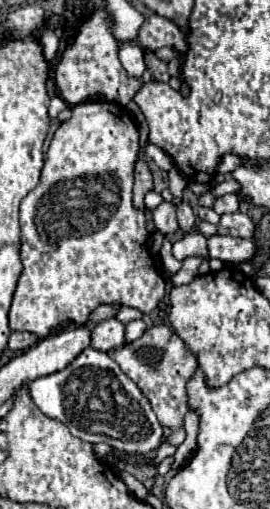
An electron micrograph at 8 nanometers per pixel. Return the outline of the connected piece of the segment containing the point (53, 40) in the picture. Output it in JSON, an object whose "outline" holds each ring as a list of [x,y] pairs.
{"outline":[[[45,29],[43,37],[41,37],[41,45],[43,45],[43,53],[45,53],[47,61],[57,57],[57,53],[59,53],[59,37],[51,29]]]}

